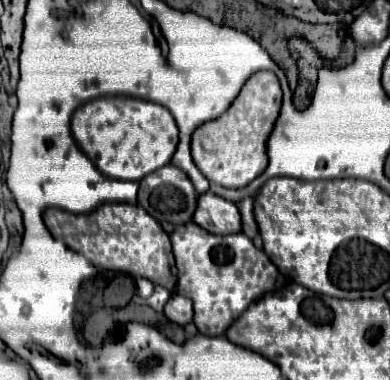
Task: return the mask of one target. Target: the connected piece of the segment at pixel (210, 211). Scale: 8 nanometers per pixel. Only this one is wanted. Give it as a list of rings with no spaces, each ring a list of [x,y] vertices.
[[[205,192],[197,198],[197,212],[193,214],[193,222],[207,232],[241,232],[241,214],[237,206],[211,192]]]

